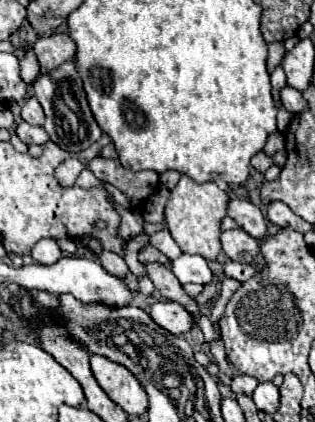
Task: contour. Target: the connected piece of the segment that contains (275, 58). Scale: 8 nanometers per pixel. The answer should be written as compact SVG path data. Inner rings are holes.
M271 42L271 44L269 44L267 70L269 70L269 72L273 72L273 70L275 70L275 68L281 64L283 56L285 56L285 48L283 48L283 44L281 44L281 42Z

